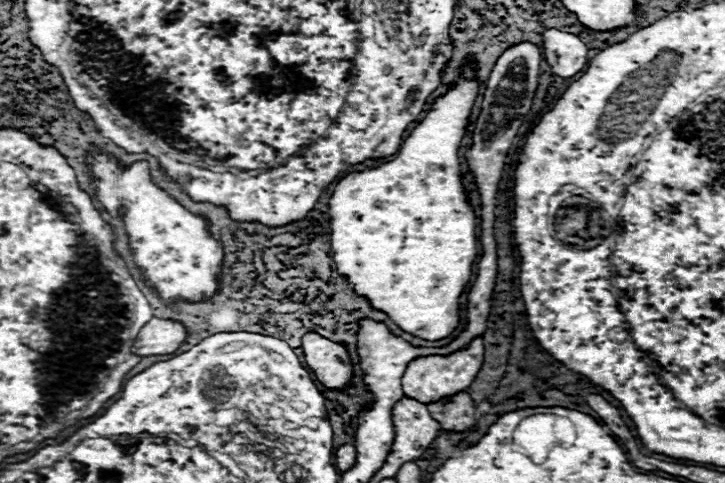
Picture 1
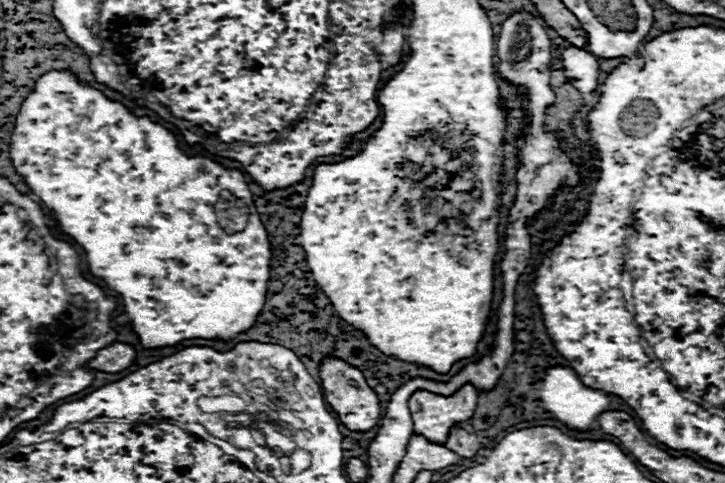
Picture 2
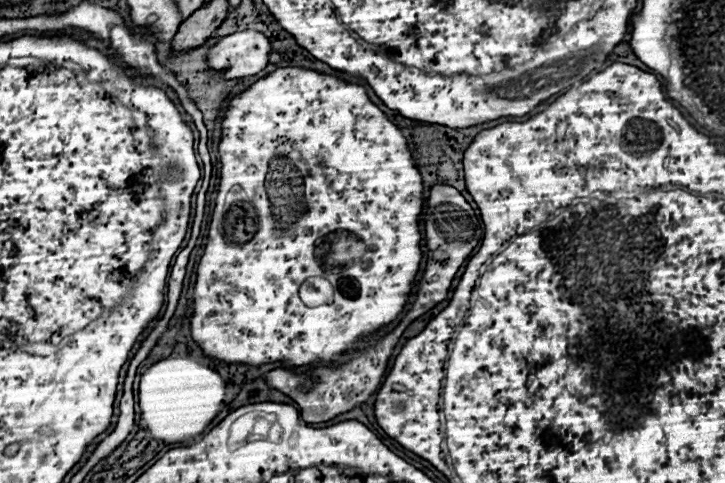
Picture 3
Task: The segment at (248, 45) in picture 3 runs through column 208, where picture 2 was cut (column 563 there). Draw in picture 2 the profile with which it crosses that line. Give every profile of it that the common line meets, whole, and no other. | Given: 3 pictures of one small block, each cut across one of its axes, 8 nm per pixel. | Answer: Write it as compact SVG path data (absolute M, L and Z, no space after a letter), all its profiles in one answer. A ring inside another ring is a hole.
M568 46L562 52L564 74L574 88L588 94L598 88L598 60L594 54L578 46Z

